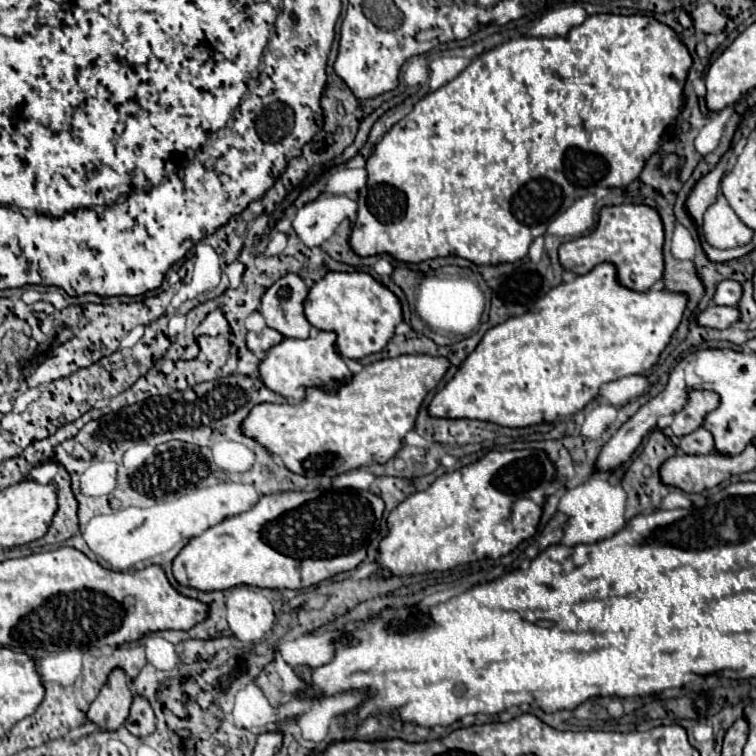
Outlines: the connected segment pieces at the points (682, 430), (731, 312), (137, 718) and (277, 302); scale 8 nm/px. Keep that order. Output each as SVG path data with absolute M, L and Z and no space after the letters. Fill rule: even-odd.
M696 390L688 396L688 404L676 414L674 422L672 422L672 432L682 438L690 432L694 432L696 428L700 428L704 424L704 416L712 410L716 410L720 404L720 396L716 396L716 392L708 392L708 390Z
M710 306L698 316L698 322L702 326L716 328L716 330L730 328L736 320L740 320L740 310L732 306Z
M140 694L134 696L132 706L130 706L130 716L126 718L124 726L128 728L128 732L132 732L136 736L146 736L146 734L154 732L156 716L152 712L150 702L144 696L140 696Z
M286 274L262 296L262 316L266 324L286 338L308 338L312 324L304 316L308 288L296 274ZM288 288L290 296L282 298L280 290Z

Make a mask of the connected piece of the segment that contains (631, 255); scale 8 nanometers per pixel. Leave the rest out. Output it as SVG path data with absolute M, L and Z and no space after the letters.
M620 204L604 206L600 210L598 228L586 236L564 242L558 250L560 262L566 270L576 274L588 274L602 262L612 262L618 268L618 280L622 286L646 292L664 276L664 230L656 208L644 204Z

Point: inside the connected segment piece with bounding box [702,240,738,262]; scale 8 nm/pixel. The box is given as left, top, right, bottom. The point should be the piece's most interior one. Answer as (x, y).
(714, 254)

